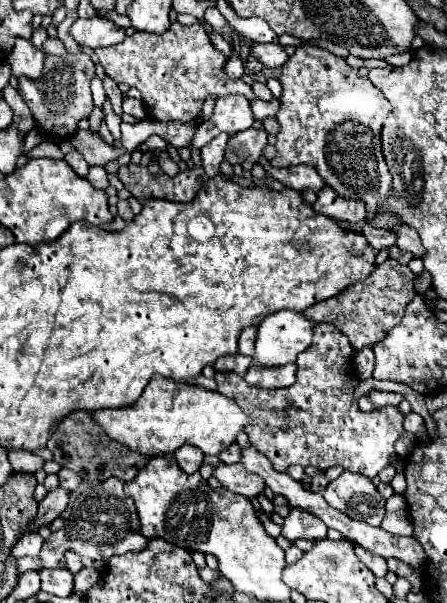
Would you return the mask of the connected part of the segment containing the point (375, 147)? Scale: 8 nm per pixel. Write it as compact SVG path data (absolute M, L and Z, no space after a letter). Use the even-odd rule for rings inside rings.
M303 45L289 57L281 73L281 107L277 113L279 133L277 133L277 155L271 159L273 167L291 167L291 165L313 165L323 181L345 199L357 199L367 205L367 219L375 219L379 205L387 201L391 189L391 173L387 169L383 151L381 151L381 129L385 117L391 113L391 105L383 93L373 87L369 79L357 77L357 71L345 63L343 57L329 53L327 49Z

